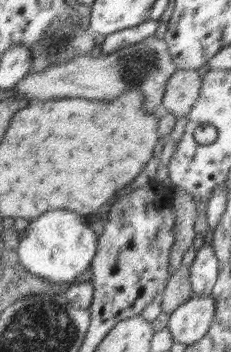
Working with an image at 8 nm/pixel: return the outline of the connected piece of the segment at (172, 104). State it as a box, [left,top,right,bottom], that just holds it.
[162,69,202,118]

